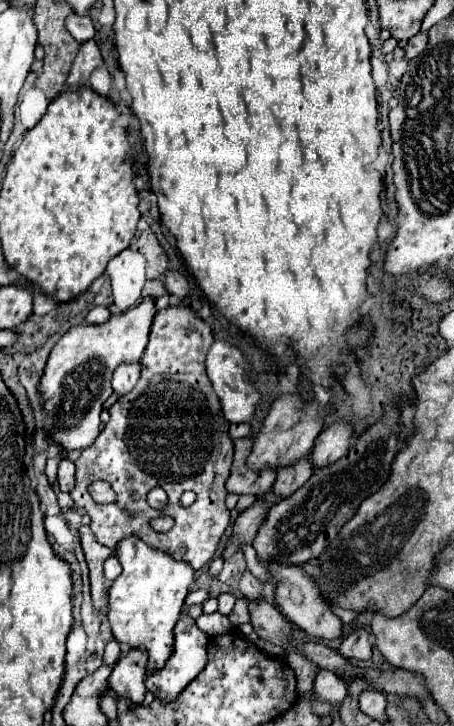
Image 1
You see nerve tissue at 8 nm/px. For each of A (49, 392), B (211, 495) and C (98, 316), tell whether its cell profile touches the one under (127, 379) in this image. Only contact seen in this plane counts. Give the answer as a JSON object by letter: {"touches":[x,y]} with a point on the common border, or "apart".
{"A":{"touches":[115,370]},"B":{"touches":[135,384]},"C":"apart"}

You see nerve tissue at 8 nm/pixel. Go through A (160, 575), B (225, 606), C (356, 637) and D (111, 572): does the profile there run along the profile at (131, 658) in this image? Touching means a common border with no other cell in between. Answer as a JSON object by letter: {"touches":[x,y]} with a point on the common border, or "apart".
{"A":{"touches":[145,653]},"B":"apart","C":"apart","D":"apart"}

